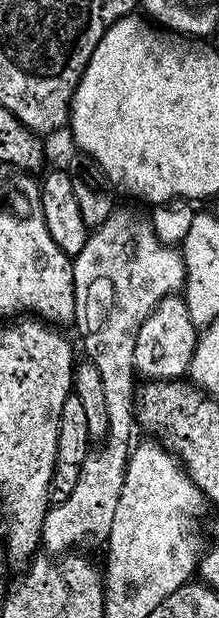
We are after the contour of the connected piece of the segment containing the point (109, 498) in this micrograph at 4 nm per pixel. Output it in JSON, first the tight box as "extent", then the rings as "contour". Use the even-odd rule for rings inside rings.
{"extent":[42,207,187,555],"contour":[[[123,207],[105,219],[105,223],[94,226],[87,234],[85,247],[73,258],[75,270],[75,320],[74,328],[79,328],[79,337],[83,340],[86,360],[97,363],[97,371],[105,386],[105,408],[109,411],[107,436],[102,438],[100,447],[92,448],[85,463],[81,463],[81,476],[77,487],[73,487],[65,503],[57,503],[48,508],[43,520],[42,548],[51,555],[62,555],[78,550],[79,545],[102,546],[113,527],[113,511],[117,511],[117,499],[121,499],[121,487],[125,483],[125,471],[129,446],[132,444],[131,432],[136,432],[135,398],[137,396],[137,374],[135,371],[135,344],[137,331],[141,323],[155,310],[161,299],[178,294],[183,282],[187,280],[187,271],[182,252],[174,245],[167,245],[153,231],[150,220],[139,213],[130,213]]]}

